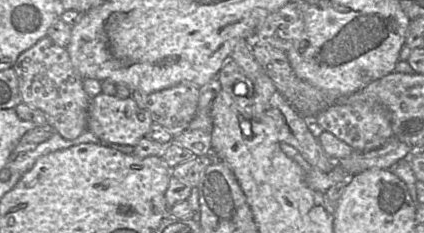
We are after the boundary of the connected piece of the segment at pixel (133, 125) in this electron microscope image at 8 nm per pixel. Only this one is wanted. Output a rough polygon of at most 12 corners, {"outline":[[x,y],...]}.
{"outline":[[130,96],[90,99],[87,129],[135,146],[152,119]]}

